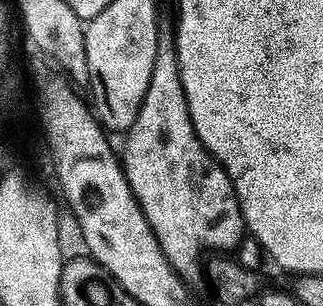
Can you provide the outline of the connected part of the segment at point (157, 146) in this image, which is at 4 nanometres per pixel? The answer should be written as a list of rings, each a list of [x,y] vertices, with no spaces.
[[[172,31],[157,33],[157,53],[154,69],[151,70],[150,85],[146,96],[139,106],[138,116],[130,126],[125,139],[123,167],[125,177],[133,191],[133,197],[139,202],[159,246],[165,252],[170,264],[180,266],[189,264],[205,248],[233,248],[243,236],[241,207],[233,189],[233,183],[224,168],[214,160],[213,155],[201,145],[201,140],[193,128],[189,107],[185,102],[181,75],[177,70],[177,52],[175,36]]]

